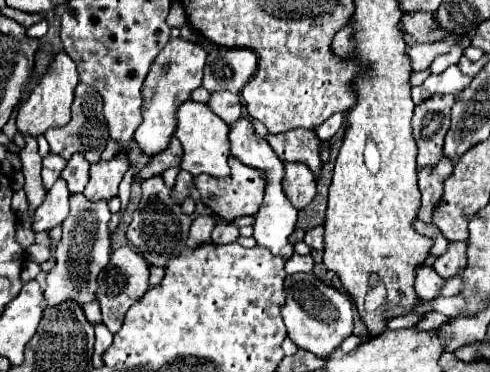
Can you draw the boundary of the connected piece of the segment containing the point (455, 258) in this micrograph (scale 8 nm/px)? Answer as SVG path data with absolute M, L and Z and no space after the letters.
M450 242L446 254L436 260L434 270L436 270L442 278L460 276L460 272L462 272L462 270L466 268L466 264L468 264L466 250L468 250L468 244L466 244L466 242Z

